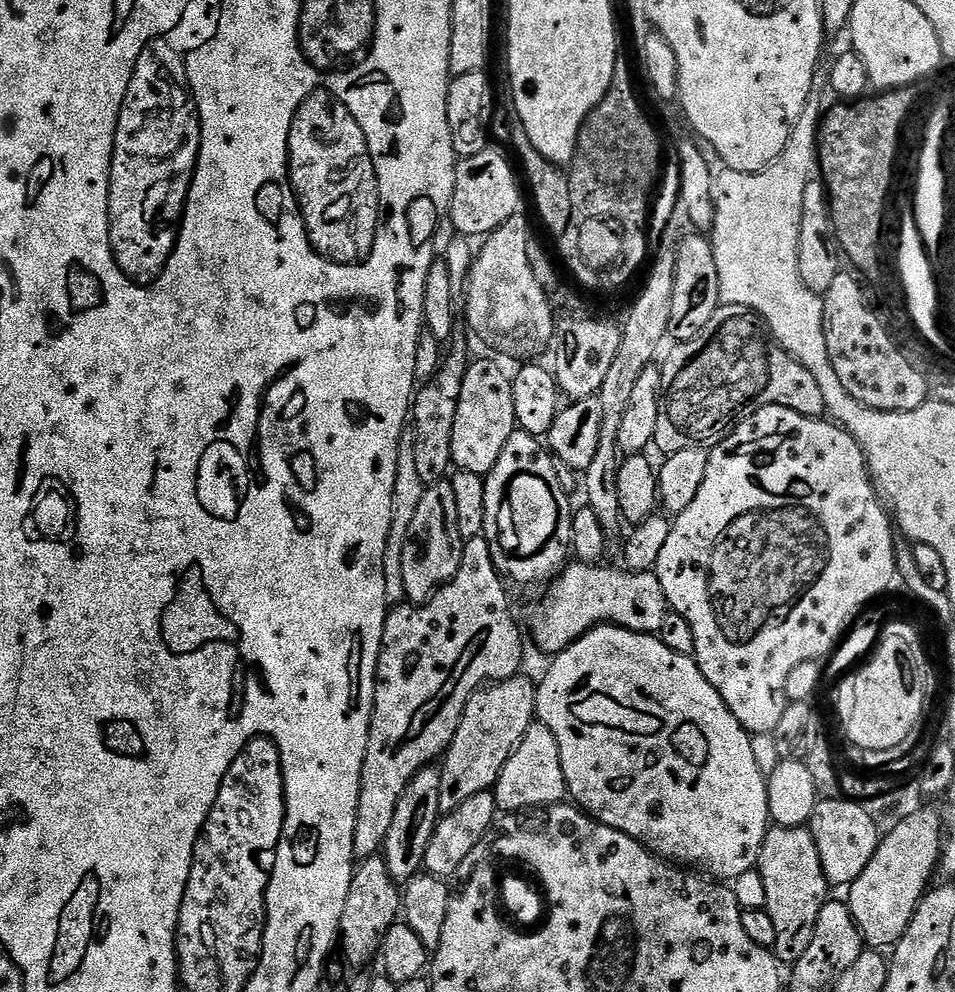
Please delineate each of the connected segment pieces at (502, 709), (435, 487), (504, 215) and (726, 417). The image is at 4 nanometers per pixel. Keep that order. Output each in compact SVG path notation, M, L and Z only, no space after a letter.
M517 674L508 680L498 680L481 686L473 692L466 702L458 730L442 757L440 781L442 790L438 794L441 813L453 812L474 794L490 792L495 789L498 774L506 766L506 758L522 742L522 734L537 719L535 679Z
M445 478L437 484L427 485L422 494L422 502L418 502L418 510L410 522L410 530L406 530L406 542L402 546L402 586L405 597L419 606L429 600L444 584L449 584L454 574L458 574L458 566L462 566L465 543L458 534L458 509L451 479Z
M495 146L457 159L454 194L446 216L452 219L453 226L457 228L455 231L461 237L487 238L520 211L520 188L516 185L516 172L511 162Z
M720 304L706 326L688 341L675 345L660 368L660 401L658 402L658 430L654 448L671 454L687 448L715 446L740 423L766 406L786 406L803 416L825 415L822 386L814 374L806 370L780 346L768 331L767 324L753 308L741 304Z

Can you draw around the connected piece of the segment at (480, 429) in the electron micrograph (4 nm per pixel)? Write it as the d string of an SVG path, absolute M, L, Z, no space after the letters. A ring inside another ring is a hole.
M473 359L462 382L458 414L454 418L453 465L462 472L487 476L494 462L498 462L498 454L502 454L506 438L510 438L510 434L515 431L517 426L512 382L505 379L495 359Z

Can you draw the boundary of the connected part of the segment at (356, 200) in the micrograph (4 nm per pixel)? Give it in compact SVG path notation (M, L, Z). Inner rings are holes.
M326 78L302 92L296 109L288 119L286 132L282 134L282 165L286 169L282 179L290 182L295 190L312 248L335 264L363 263L368 259L382 215L377 174L373 159L370 158L369 143L351 110L349 100L344 100L342 93L330 90L330 82Z

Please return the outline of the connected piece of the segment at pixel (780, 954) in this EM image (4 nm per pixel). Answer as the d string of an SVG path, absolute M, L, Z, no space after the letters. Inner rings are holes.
M775 826L769 827L766 838L762 842L762 854L760 855L760 862L758 865L758 871L762 874L762 883L766 886L766 906L764 911L770 914L770 919L774 921L774 946L771 951L774 953L777 961L781 965L791 966L798 962L798 958L802 958L802 954L806 954L806 950L810 950L810 942L814 942L814 926L818 926L818 914L822 914L822 906L828 903L830 899L830 885L826 874L822 870L822 858L818 854L818 846L814 842L812 837L811 827L805 826L803 828L777 828Z

